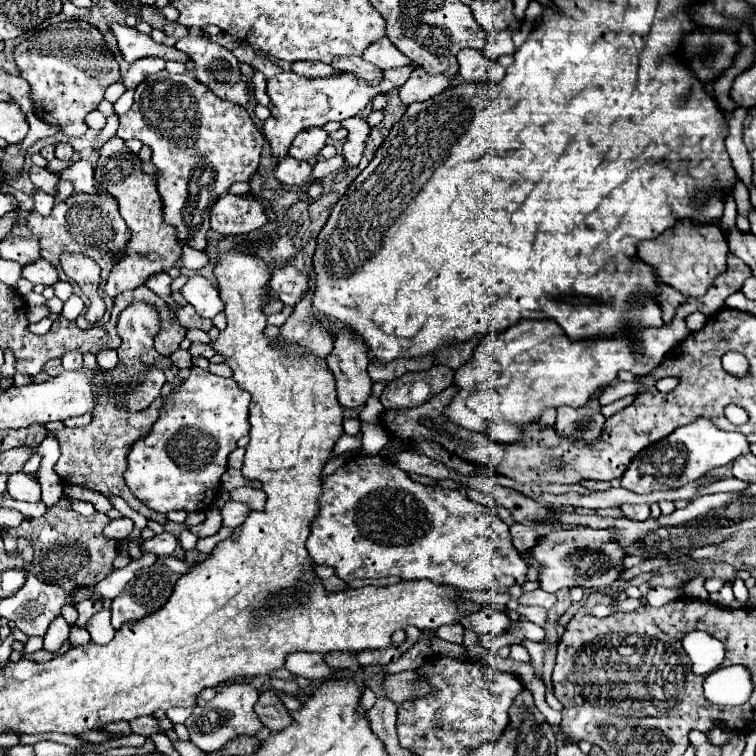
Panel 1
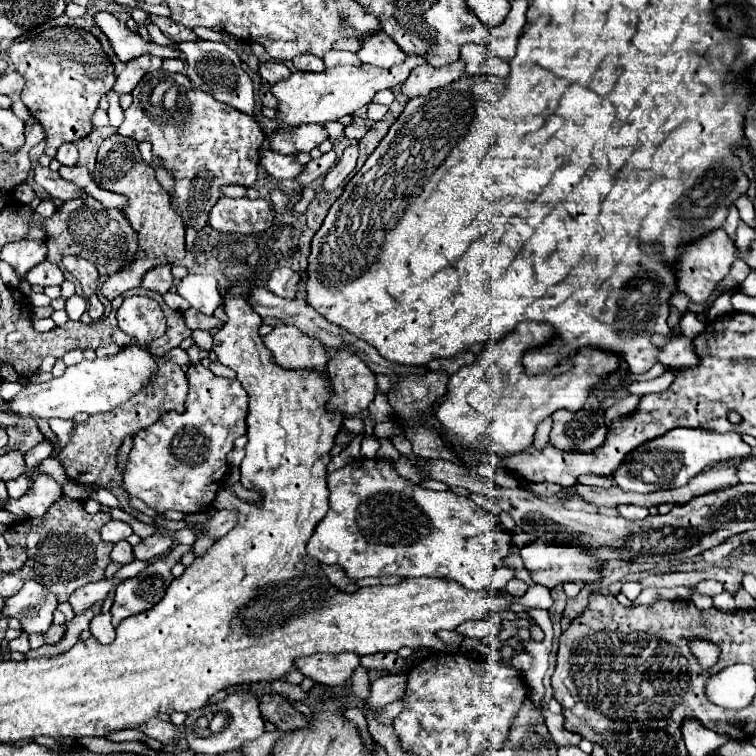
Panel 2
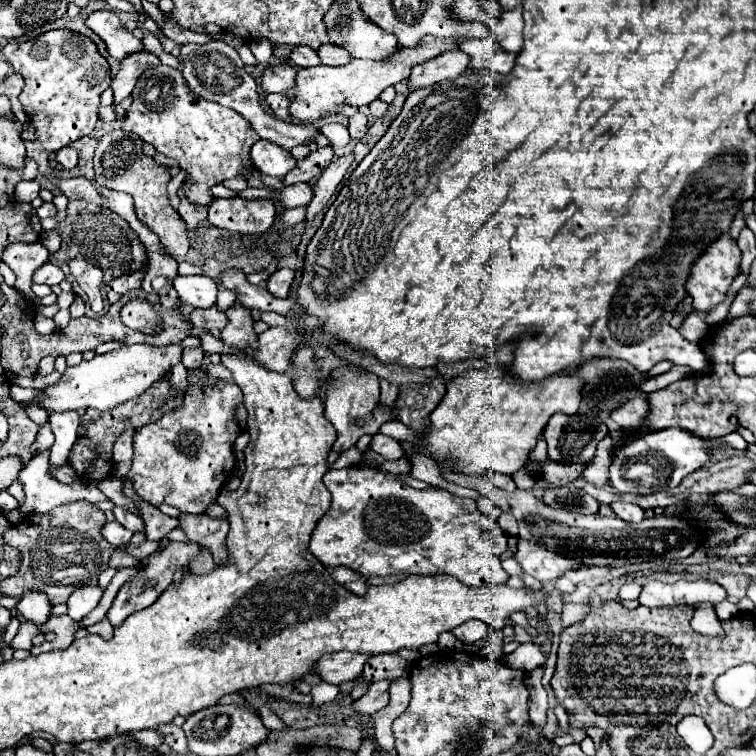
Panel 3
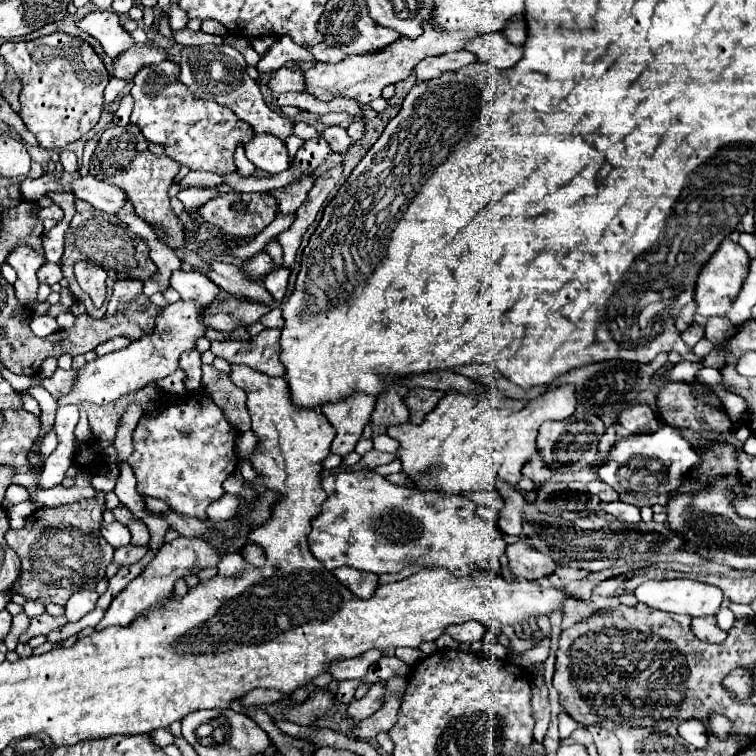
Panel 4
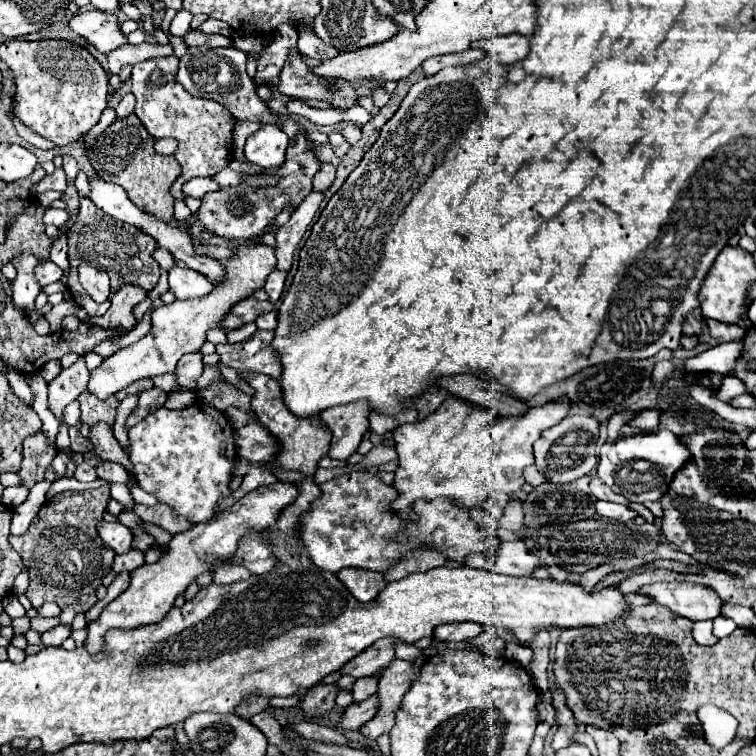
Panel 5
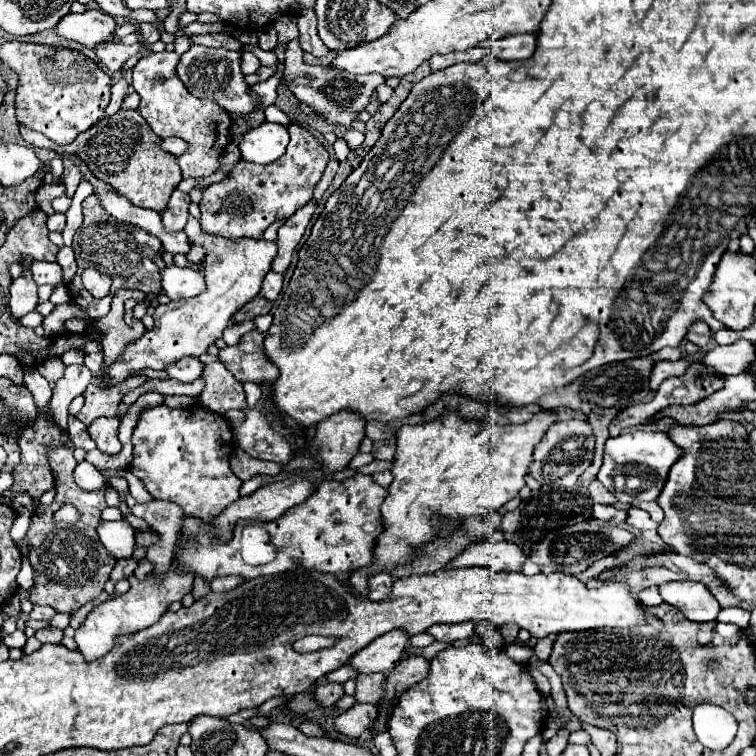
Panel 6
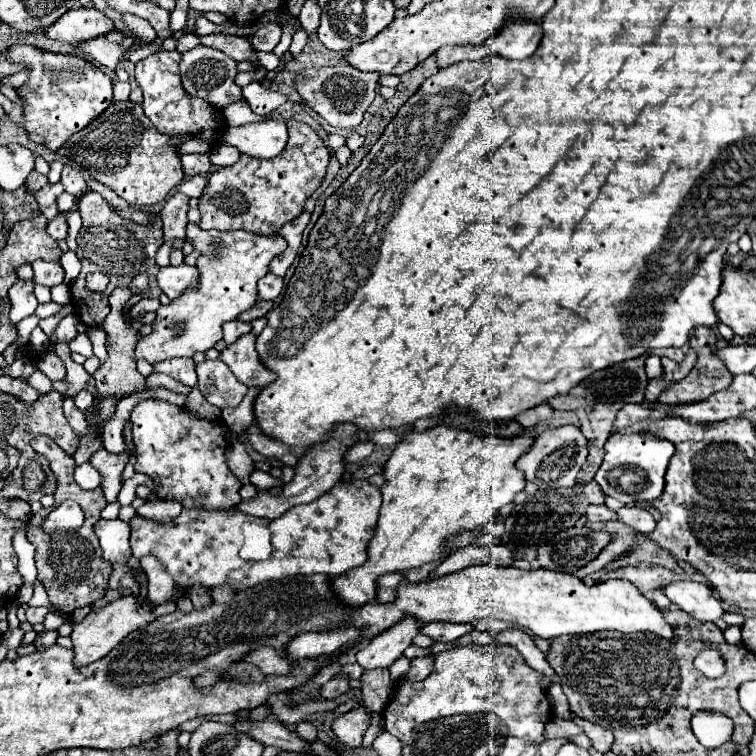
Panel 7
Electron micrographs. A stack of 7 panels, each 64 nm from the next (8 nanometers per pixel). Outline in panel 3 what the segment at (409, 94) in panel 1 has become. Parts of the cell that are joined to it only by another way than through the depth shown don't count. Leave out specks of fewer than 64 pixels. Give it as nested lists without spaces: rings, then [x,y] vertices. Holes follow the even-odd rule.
[[[462,50],[440,54],[424,64],[416,64],[410,74],[410,90],[426,88],[428,84],[436,84],[442,80],[452,80],[460,76],[470,64],[470,56]]]

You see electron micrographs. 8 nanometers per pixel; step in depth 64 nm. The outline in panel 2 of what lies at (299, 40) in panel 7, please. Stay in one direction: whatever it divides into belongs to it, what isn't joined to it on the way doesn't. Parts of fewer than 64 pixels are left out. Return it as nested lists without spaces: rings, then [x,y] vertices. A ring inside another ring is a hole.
[[[264,62],[262,70],[260,70],[260,78],[266,88],[272,88],[274,84],[286,80],[290,74],[292,74],[290,68],[282,62]]]

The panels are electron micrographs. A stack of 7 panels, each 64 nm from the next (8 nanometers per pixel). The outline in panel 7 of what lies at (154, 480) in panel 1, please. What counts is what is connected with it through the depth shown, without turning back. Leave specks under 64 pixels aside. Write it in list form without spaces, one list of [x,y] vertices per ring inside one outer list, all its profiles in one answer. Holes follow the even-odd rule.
[[[142,400],[130,412],[132,442],[138,460],[136,472],[152,476],[160,488],[172,488],[172,494],[158,494],[160,498],[174,498],[182,506],[196,508],[232,508],[240,504],[238,490],[242,484],[226,466],[226,438],[224,426],[218,422],[198,420],[186,408],[164,400]]]

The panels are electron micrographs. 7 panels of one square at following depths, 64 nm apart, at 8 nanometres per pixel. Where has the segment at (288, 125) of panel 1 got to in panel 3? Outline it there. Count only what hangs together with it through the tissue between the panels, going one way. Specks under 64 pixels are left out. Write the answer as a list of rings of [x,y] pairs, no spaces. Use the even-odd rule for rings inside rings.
[[[424,36],[422,42],[414,48],[398,48],[392,56],[386,60],[356,60],[352,58],[344,66],[314,66],[314,68],[302,68],[296,76],[296,88],[288,90],[286,94],[292,98],[290,114],[302,122],[312,122],[318,118],[324,118],[328,114],[336,114],[338,104],[352,104],[352,106],[366,106],[372,100],[380,96],[380,92],[388,86],[394,86],[410,76],[412,66],[436,58],[444,52],[456,50],[456,40],[440,40],[434,36]]]

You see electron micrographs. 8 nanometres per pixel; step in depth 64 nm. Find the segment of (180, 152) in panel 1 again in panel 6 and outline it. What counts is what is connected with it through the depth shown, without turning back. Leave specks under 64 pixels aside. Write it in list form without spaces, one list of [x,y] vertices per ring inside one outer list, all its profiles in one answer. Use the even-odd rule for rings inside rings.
[[[160,52],[150,54],[142,58],[134,66],[134,80],[132,86],[140,94],[140,106],[138,112],[148,120],[153,132],[160,138],[179,137],[188,142],[188,150],[178,158],[182,176],[210,176],[218,170],[220,162],[218,156],[226,148],[230,140],[230,114],[224,112],[218,104],[212,104],[210,100],[200,100],[192,96],[186,86],[176,76],[176,64],[180,60],[180,54],[176,52]]]

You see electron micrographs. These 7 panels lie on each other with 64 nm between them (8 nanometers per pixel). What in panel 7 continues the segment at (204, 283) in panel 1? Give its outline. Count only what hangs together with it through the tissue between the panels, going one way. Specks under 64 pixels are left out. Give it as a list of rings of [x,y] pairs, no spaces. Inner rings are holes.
[[[180,264],[180,266],[162,266],[158,276],[158,286],[160,290],[174,300],[180,292],[186,292],[190,288],[196,288],[198,282],[198,272],[196,266],[188,266],[188,264]]]

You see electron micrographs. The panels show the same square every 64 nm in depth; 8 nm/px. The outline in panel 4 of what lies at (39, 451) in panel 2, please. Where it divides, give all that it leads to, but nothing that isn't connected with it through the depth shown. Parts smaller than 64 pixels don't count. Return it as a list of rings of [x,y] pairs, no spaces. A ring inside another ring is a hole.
[[[41,386],[29,388],[28,393],[37,400],[42,411],[40,417],[40,438],[38,438],[38,442],[40,442],[42,440],[42,434],[53,426],[57,405],[51,394]]]

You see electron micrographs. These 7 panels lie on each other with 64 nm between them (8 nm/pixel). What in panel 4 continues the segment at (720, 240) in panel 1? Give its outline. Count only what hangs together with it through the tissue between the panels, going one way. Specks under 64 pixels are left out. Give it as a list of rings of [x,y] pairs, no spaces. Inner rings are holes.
[[[724,240],[724,244],[720,244],[720,248],[716,250],[716,256],[712,256],[712,260],[708,260],[708,264],[704,266],[704,272],[700,272],[700,280],[696,282],[698,314],[704,318],[726,316],[734,300],[738,298],[748,272],[750,272],[750,256],[746,254],[746,250],[740,244]]]

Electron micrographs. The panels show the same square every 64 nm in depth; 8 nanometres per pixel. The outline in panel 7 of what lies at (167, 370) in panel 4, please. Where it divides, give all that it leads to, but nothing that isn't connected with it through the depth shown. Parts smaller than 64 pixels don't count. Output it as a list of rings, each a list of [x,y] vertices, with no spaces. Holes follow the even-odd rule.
[[[188,224],[188,242],[200,252],[196,268],[200,274],[198,288],[188,290],[166,306],[160,306],[152,332],[136,346],[136,358],[146,358],[150,364],[178,356],[192,356],[194,352],[210,350],[222,340],[222,324],[238,318],[238,314],[250,310],[258,298],[256,282],[268,274],[272,258],[286,250],[286,240],[278,234],[262,236],[246,230],[200,230],[196,224]]]

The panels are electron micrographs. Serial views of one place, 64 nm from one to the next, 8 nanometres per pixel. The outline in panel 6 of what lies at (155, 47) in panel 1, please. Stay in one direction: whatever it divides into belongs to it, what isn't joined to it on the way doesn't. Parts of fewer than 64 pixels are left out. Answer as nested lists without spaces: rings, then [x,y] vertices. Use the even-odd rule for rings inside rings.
[[[86,10],[82,14],[70,12],[56,26],[58,36],[66,40],[76,40],[88,48],[96,48],[96,44],[100,42],[110,42],[114,30],[114,18],[100,10]]]

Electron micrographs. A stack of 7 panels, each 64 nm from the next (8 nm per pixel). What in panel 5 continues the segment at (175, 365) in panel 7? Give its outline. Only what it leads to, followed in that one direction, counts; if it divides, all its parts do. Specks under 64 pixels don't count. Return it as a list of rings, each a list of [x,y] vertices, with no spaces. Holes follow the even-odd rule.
[[[186,354],[180,358],[178,366],[176,366],[176,378],[178,378],[178,384],[180,386],[186,386],[186,388],[194,388],[196,386],[196,380],[198,376],[202,374],[204,370],[204,364],[202,364],[202,354]]]

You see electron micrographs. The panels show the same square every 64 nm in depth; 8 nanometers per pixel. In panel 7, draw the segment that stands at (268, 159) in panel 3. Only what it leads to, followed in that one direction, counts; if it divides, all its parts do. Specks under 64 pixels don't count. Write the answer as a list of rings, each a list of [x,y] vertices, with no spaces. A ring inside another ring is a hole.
[[[264,120],[242,126],[228,126],[220,140],[222,144],[236,146],[242,154],[256,158],[270,158],[284,150],[288,142],[288,132],[284,122]]]

